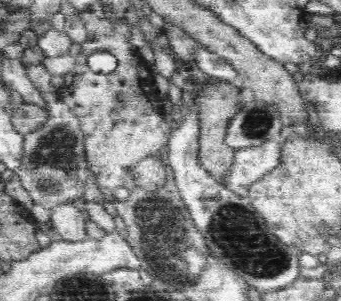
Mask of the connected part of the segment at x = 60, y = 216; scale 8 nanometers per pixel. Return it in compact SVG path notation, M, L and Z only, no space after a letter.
M65 202L61 206L51 210L51 221L53 228L61 240L81 241L87 238L86 225L88 215L84 212L79 202Z

